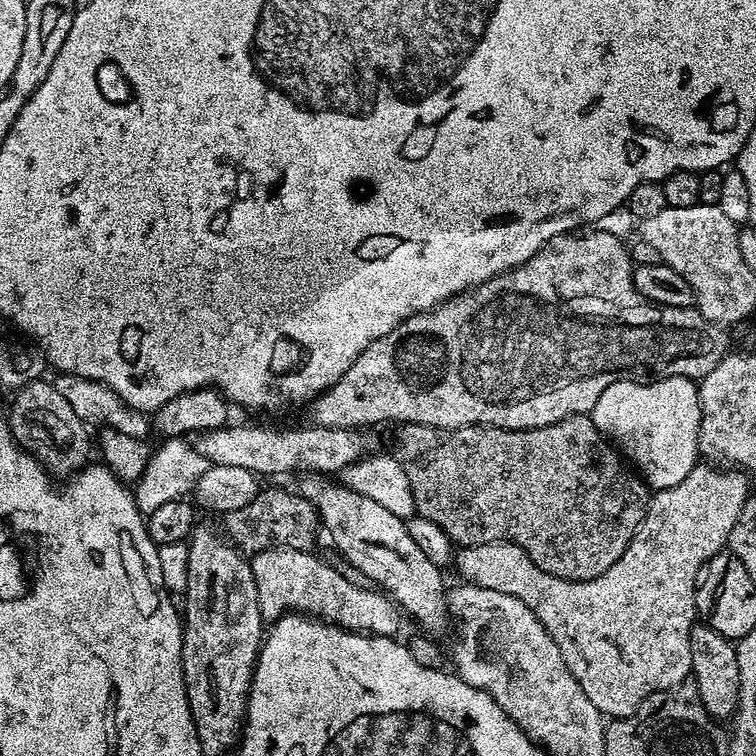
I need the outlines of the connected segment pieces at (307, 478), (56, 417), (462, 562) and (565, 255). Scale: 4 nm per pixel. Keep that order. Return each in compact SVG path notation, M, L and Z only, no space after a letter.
M304 474L301 476L304 477L300 480L298 491L300 495L307 498L316 507L316 513L320 516L323 531L325 533L328 531L333 546L340 548L341 554L362 575L370 579L367 581L391 596L407 615L409 612L424 627L421 629L425 633L436 634L436 631L443 626L444 619L449 619L450 616L446 587L444 588L444 580L440 577L441 569L434 562L430 562L430 558L426 558L426 554L422 554L422 550L416 545L414 538L410 538L407 523L401 517L390 514L390 510L385 510L378 502L366 498L366 494L358 494L337 481L335 484L332 478L325 478L320 474Z
M41 378L31 385L30 392L36 401L32 404L32 421L29 424L24 424L24 400L20 394L13 395L12 409L6 412L8 418L8 425L12 431L12 437L16 443L24 449L25 452L30 453L36 461L44 467L44 471L56 478L68 478L80 471L89 463L90 457L94 452L94 440L88 437L90 432L89 425L85 424L82 418L78 418L78 414L74 414L74 409L66 402L66 398L62 398L62 394L58 394L58 390L54 390L51 379Z
M708 462L697 463L696 467L690 470L690 474L686 474L686 478L682 478L682 482L678 482L678 486L659 489L649 499L646 518L638 526L638 530L634 534L630 546L626 546L622 558L618 558L618 562L614 562L614 566L610 566L610 570L606 570L606 574L602 574L593 580L563 580L554 574L546 574L546 570L539 568L528 557L526 550L522 550L517 544L511 544L505 540L490 542L489 544L469 544L461 547L455 553L454 568L457 568L464 575L461 577L467 583L477 584L486 590L502 590L502 594L510 594L514 598L526 602L526 606L530 606L530 610L534 610L538 622L542 622L542 626L550 634L550 638L554 638L558 650L562 650L562 658L566 662L570 674L578 682L578 686L582 686L582 694L586 694L586 698L590 698L590 702L594 702L594 706L600 711L601 716L623 718L634 714L638 710L638 706L642 706L642 702L646 702L646 698L650 698L655 692L676 688L691 677L690 630L698 620L696 585L705 567L710 562L710 558L714 558L719 552L725 551L730 538L730 530L734 529L735 523L738 522L739 515L742 513L743 504L750 497L748 483L750 483L749 477L743 471L725 470L723 467L713 466Z
M580 230L564 232L560 236L550 238L540 247L538 254L522 266L510 269L509 272L498 274L486 282L476 284L466 292L460 292L451 296L446 302L437 304L428 312L419 312L406 322L402 322L386 338L378 338L378 342L370 342L362 354L334 382L332 388L328 388L321 396L316 397L310 405L312 411L311 423L317 428L359 428L367 429L367 424L384 424L387 420L396 420L397 425L425 424L435 428L461 428L467 424L489 424L492 428L541 428L550 426L567 416L579 416L591 413L594 402L602 395L606 386L614 386L614 382L634 380L647 382L649 380L665 380L671 376L684 376L687 380L701 381L718 362L729 355L727 331L722 330L721 325L712 324L697 312L695 307L667 308L661 304L653 304L651 300L642 298L634 286L632 277L632 254L629 245L623 239L613 234L599 232L597 230Z

